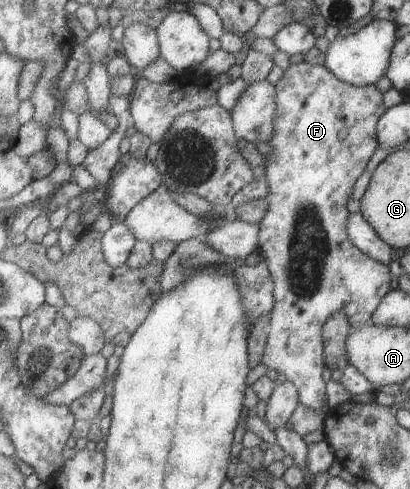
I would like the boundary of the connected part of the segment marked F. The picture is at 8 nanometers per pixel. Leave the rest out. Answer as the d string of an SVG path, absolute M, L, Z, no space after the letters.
M303 60L283 70L283 75L273 87L273 135L267 142L271 153L264 158L269 195L264 198L267 211L258 224L257 243L272 280L274 307L270 312L269 333L260 363L272 375L283 374L284 379L296 388L298 403L311 413L315 411L317 417L324 417L328 410L325 407L325 382L321 378L324 366L323 323L333 311L343 311L352 330L360 329L368 323L381 299L390 291L392 278L388 268L358 251L349 241L346 231L349 215L347 197L375 151L376 123L386 109L382 94L375 85L353 87L337 80L323 65L309 65Z

